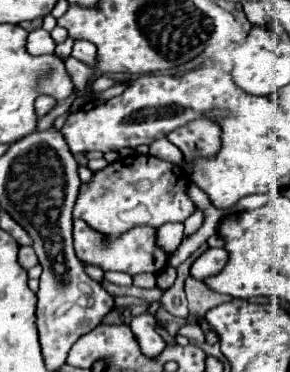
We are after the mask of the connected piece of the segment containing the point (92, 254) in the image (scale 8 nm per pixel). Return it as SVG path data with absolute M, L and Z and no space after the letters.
M75 219L73 223L73 245L76 256L82 262L98 264L102 270L122 270L122 272L128 272L128 274L158 272L168 264L168 260L172 256L170 252L164 252L156 244L156 230L148 228L148 226L132 228L115 240L107 241L102 234L90 228L86 222Z

